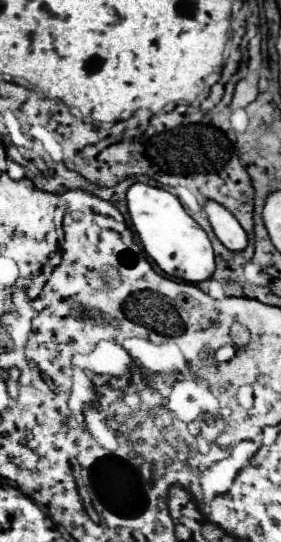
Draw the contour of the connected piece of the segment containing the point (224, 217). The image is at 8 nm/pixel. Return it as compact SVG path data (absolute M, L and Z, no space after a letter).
M206 201L204 211L210 219L210 225L216 233L216 237L222 241L224 247L228 247L230 251L244 251L246 249L246 231L242 229L242 225L236 221L236 217L222 207L216 201Z

